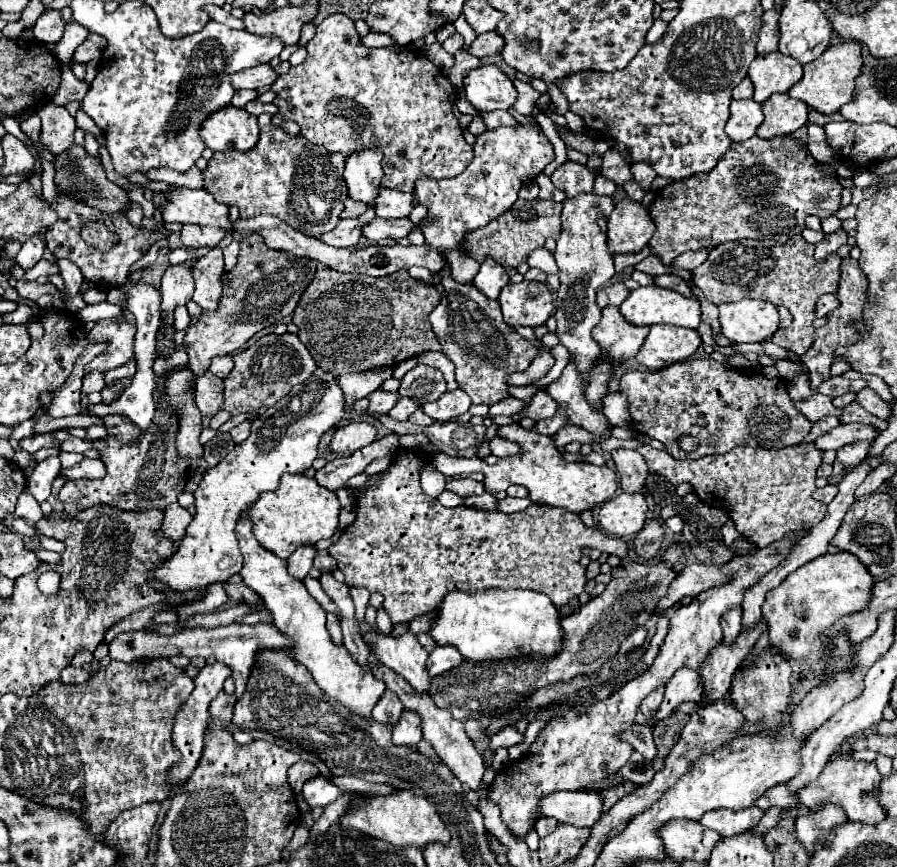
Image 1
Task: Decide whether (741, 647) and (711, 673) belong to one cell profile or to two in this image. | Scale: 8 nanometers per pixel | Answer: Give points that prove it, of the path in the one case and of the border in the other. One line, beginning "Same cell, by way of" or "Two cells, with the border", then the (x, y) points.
Same cell, by way of (725, 656)

